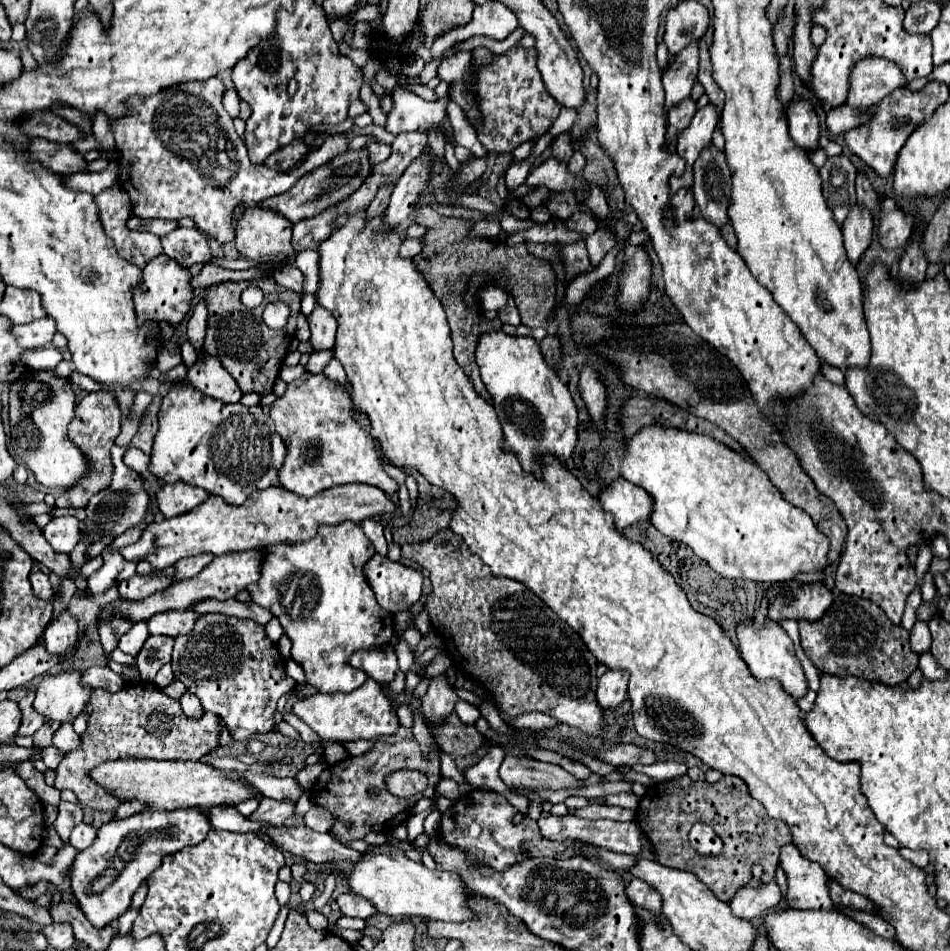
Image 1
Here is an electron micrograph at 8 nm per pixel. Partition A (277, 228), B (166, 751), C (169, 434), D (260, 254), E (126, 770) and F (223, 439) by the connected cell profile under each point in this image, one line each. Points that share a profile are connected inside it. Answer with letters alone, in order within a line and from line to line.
A D
B
C F
E

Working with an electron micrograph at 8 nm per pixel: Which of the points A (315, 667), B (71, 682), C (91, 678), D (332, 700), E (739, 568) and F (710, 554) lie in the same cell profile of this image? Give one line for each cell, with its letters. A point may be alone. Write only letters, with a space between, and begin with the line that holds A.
A
B
C
D
E F

